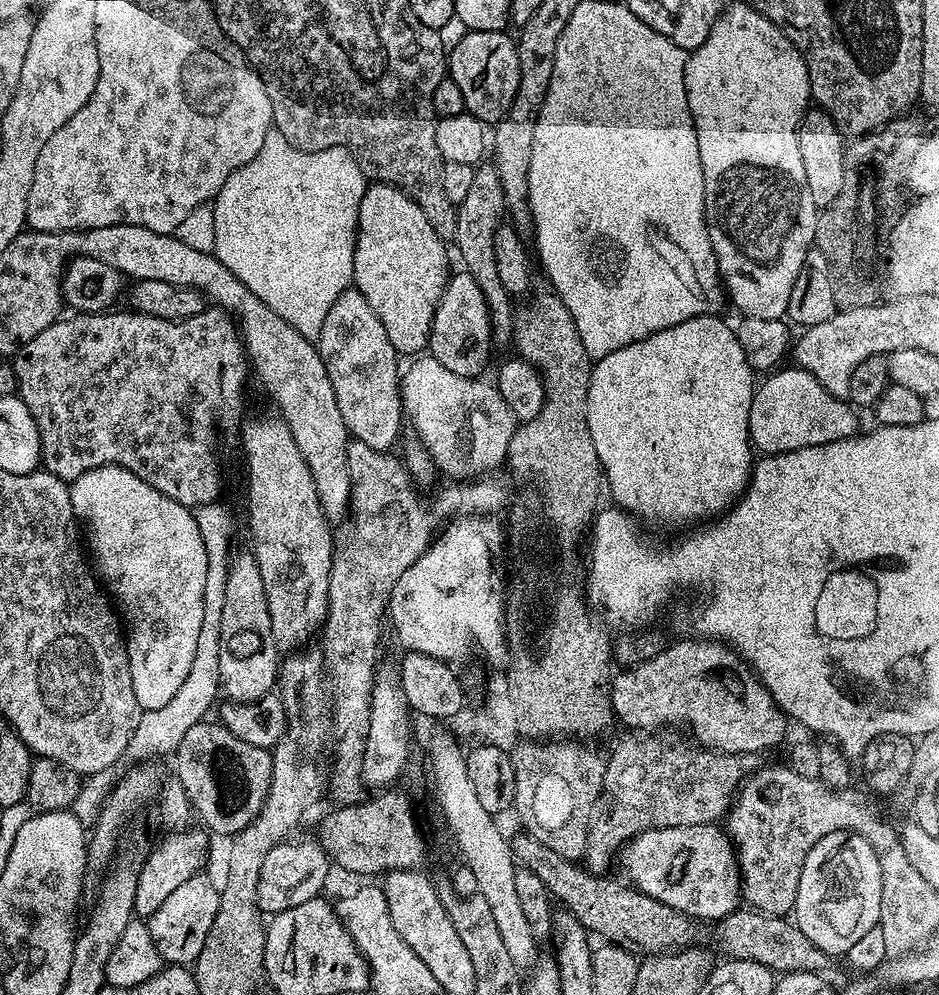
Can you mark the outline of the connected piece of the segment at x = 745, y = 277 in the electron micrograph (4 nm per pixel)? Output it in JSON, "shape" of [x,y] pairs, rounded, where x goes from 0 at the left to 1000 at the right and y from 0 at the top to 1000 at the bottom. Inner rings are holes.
{"shape":[[[796,2],[776,3],[770,15],[763,20],[761,26],[748,42],[748,46],[736,49],[731,66],[731,98],[735,107],[735,115],[739,123],[739,131],[743,135],[743,159],[748,159],[748,179],[752,187],[752,203],[750,210],[750,228],[754,230],[756,247],[760,251],[763,266],[767,272],[774,301],[785,310],[786,315],[803,320],[832,321],[838,315],[841,304],[841,290],[846,288],[846,279],[850,279],[850,271],[854,271],[854,259],[858,259],[862,249],[869,240],[869,218],[871,211],[867,207],[867,199],[863,199],[863,187],[858,187],[858,171],[854,164],[854,150],[850,147],[852,124],[856,122],[857,113],[863,109],[865,87],[860,81],[860,67],[855,56],[837,34],[820,22],[807,10],[803,10]]]}

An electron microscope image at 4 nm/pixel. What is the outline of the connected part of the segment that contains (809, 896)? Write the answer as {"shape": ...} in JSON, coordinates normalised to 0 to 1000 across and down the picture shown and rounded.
{"shape":[[[912,836],[880,838],[858,858],[854,882],[850,882],[850,898],[846,927],[883,962],[898,962],[927,935],[934,933],[939,915],[939,870],[922,846]]]}

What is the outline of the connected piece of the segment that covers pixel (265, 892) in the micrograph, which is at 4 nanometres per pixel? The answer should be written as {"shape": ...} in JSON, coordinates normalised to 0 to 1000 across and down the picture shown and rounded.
{"shape":[[[308,843],[300,848],[293,848],[279,862],[279,876],[275,878],[275,898],[273,909],[278,918],[293,919],[304,917],[313,911],[322,911],[322,907],[330,907],[342,899],[345,887],[349,884],[351,865],[340,843]]]}

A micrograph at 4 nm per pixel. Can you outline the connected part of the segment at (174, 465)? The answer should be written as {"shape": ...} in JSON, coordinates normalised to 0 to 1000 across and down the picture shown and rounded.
{"shape":[[[218,309],[217,313],[207,316],[207,320],[197,322],[174,322],[167,318],[155,318],[150,314],[136,312],[124,314],[96,314],[77,316],[65,320],[60,325],[49,328],[40,340],[32,340],[17,355],[13,371],[17,377],[17,392],[21,402],[32,412],[36,424],[43,433],[43,460],[46,473],[58,476],[62,481],[76,484],[87,475],[109,468],[125,466],[151,480],[164,492],[177,496],[177,501],[185,501],[194,509],[206,513],[216,507],[229,507],[234,499],[234,466],[230,463],[230,426],[243,430],[246,426],[255,427],[260,414],[260,389],[266,382],[266,363],[260,352],[260,344],[251,328],[251,323],[244,315],[229,309]]]}

